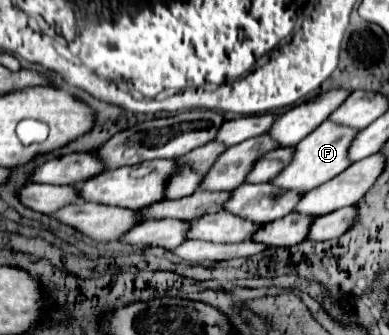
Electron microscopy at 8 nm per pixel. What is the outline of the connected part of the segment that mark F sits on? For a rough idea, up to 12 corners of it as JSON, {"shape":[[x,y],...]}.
{"shape":[[326,120],[272,180],[310,192],[352,164],[358,132]]}

